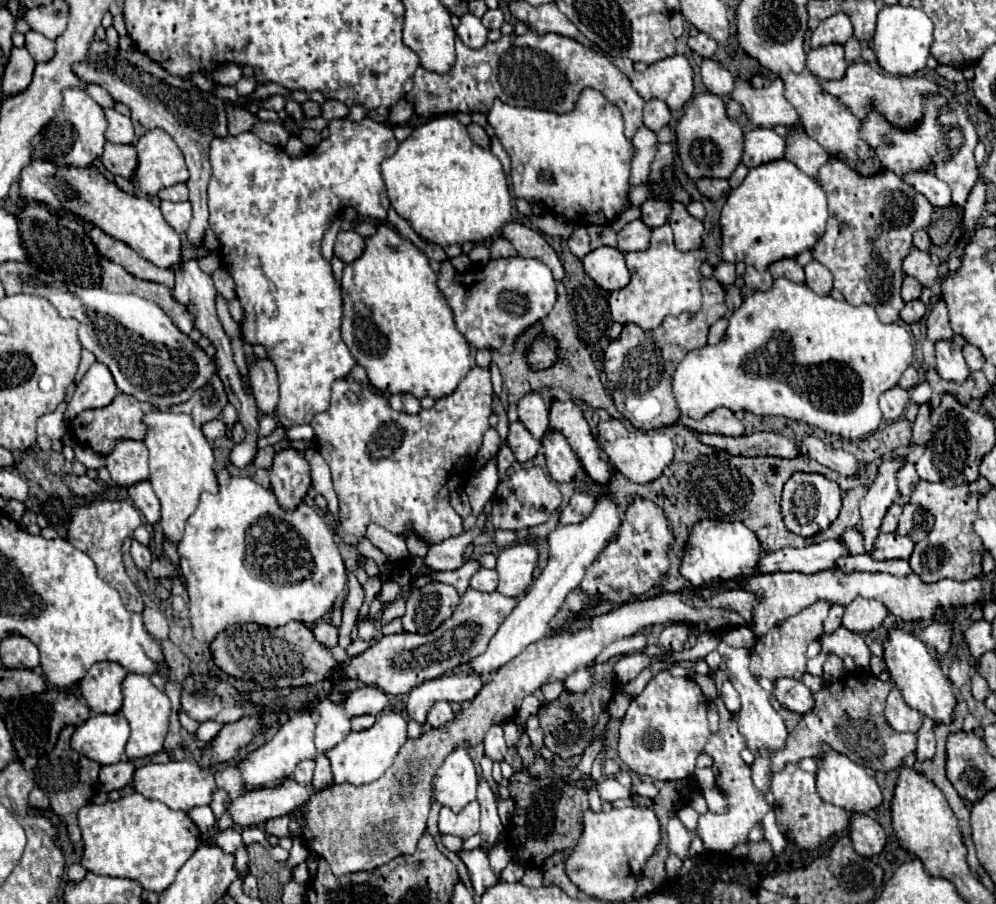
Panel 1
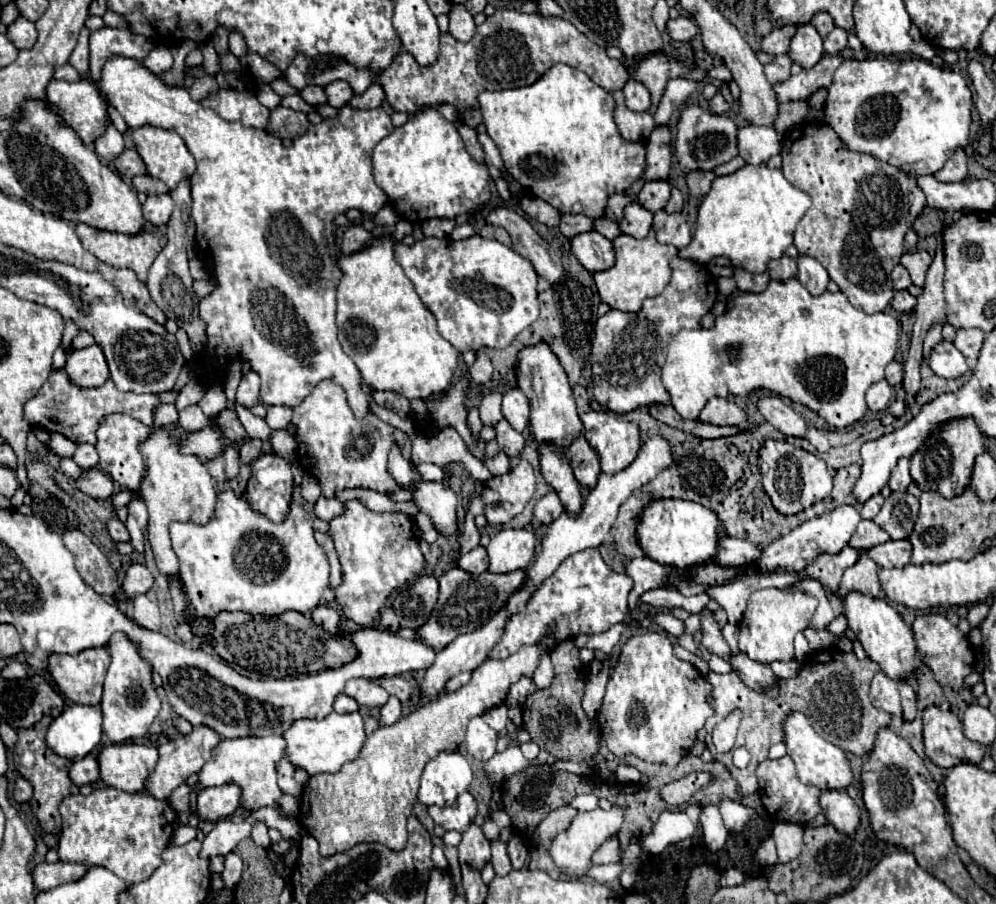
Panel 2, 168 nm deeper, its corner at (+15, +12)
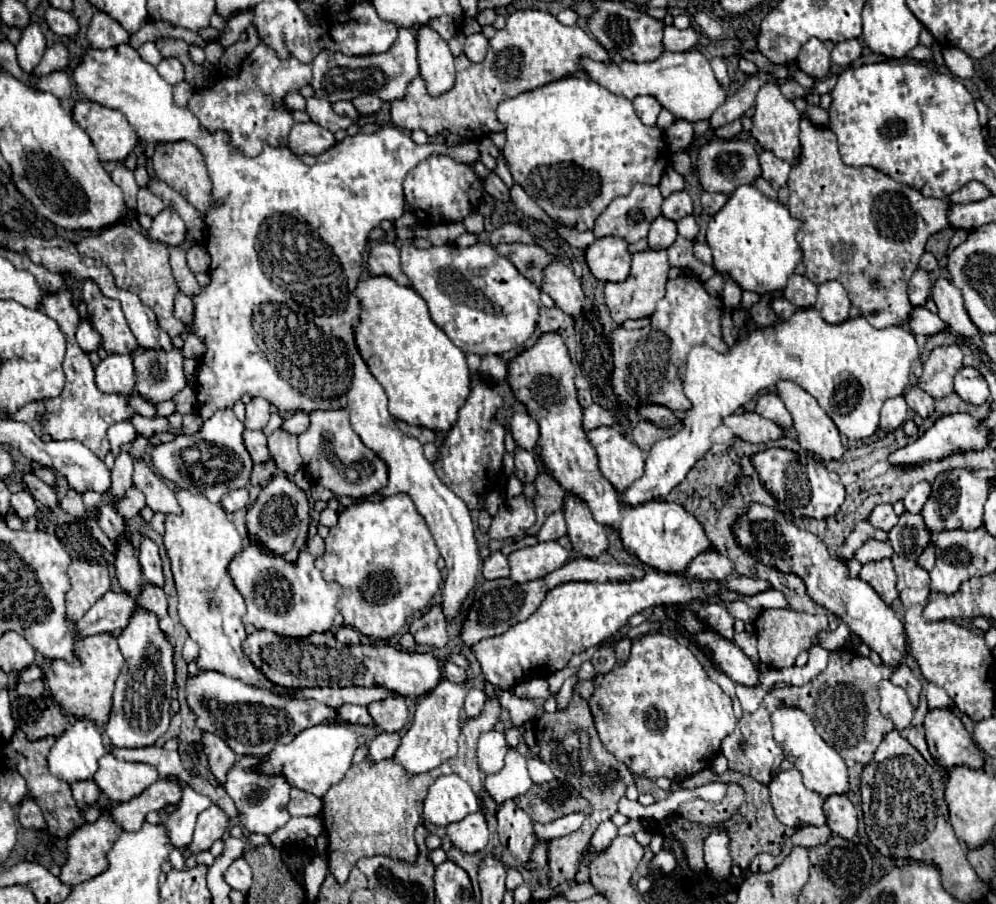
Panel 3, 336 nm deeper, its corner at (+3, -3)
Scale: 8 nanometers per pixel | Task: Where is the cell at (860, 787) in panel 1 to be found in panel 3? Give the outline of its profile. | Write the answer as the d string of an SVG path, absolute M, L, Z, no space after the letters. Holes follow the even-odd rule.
M779 708L771 716L773 724L773 736L777 744L783 748L785 756L801 770L803 784L821 794L821 796L833 796L833 794L845 794L849 792L849 772L845 760L825 744L825 740L817 734L813 722L809 716L797 708Z

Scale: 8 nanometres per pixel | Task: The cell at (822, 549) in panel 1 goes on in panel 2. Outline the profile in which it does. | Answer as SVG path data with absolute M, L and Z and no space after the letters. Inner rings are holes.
M719 537L717 555L713 557L719 565L743 565L749 561L755 561L761 555L761 549L749 545L749 541L733 539L733 537Z

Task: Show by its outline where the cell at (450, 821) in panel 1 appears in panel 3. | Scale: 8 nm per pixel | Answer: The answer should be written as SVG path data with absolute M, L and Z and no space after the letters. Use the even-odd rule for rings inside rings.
M483 812L469 814L465 820L449 824L447 836L451 838L453 846L461 852L475 854L481 852L489 842L489 826Z

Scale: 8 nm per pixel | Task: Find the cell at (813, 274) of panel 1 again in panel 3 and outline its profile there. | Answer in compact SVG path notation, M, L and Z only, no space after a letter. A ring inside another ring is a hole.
M825 282L819 284L817 290L817 302L815 310L821 314L821 318L829 324L839 324L849 318L851 302L847 298L845 288L839 282Z

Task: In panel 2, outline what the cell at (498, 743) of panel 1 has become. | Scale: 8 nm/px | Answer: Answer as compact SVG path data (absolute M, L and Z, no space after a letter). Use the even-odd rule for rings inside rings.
M473 717L467 725L467 737L465 737L465 745L467 751L479 759L479 761L487 761L493 757L495 753L495 745L497 745L497 733L481 719L481 717Z

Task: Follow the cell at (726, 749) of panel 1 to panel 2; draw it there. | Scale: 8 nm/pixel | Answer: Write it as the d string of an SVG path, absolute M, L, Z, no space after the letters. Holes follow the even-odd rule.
M837 647L821 651L821 653L811 653L805 663L801 665L797 677L791 679L779 679L779 695L769 697L763 691L753 691L749 689L737 673L727 673L727 675L717 675L709 673L707 681L713 685L713 705L715 705L715 715L711 723L717 723L725 719L733 709L743 711L743 723L737 733L737 747L747 747L751 753L751 763L745 769L735 769L731 761L731 751L729 753L717 753L713 743L707 743L707 749L711 755L725 763L733 777L739 783L739 791L743 795L751 795L757 791L757 781L755 781L755 769L761 761L767 759L769 747L783 741L781 733L781 721L793 713L801 711L807 715L809 723L813 729L833 745L841 747L843 751L849 751L853 755L867 755L873 749L873 741L877 735L877 729L887 727L891 721L891 715L873 707L869 699L869 683L873 675L879 671L879 665L871 659L857 659L855 653L843 653Z

